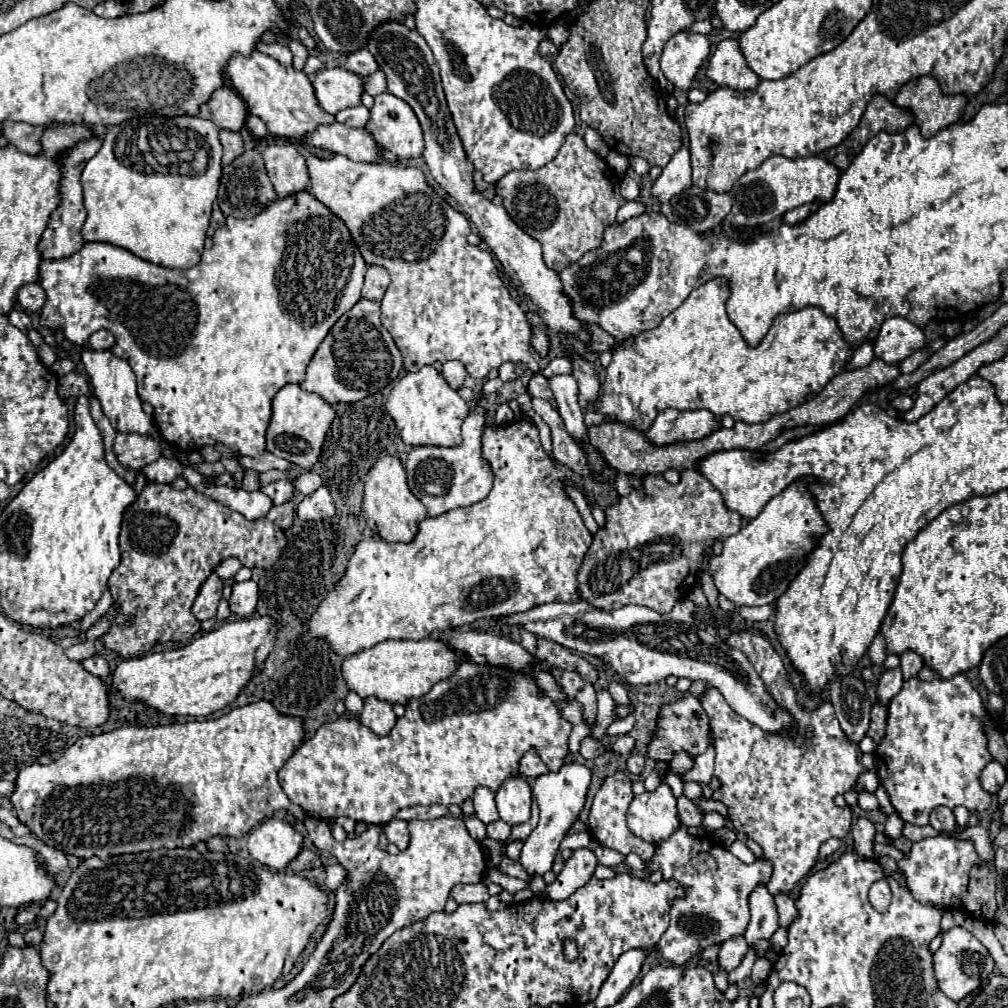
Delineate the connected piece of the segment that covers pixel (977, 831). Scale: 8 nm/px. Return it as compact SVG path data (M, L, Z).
M977 824L977 826L963 826L963 830L951 830L951 832L941 832L941 834L949 836L949 838L957 838L957 840L971 840L973 846L975 846L975 852L985 862L993 860L993 856L995 856L993 836L981 824Z

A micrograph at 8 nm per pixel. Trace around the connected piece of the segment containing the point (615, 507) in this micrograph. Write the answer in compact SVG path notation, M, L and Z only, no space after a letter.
M685 470L679 484L669 484L661 474L645 476L641 488L633 490L629 496L619 498L605 510L605 526L593 534L593 544L587 550L579 574L577 592L581 600L599 610L617 610L627 604L639 604L657 612L671 612L673 606L687 594L685 580L691 576L691 586L699 574L703 548L711 546L715 538L729 538L737 534L743 526L739 514L727 510L721 492L695 470Z

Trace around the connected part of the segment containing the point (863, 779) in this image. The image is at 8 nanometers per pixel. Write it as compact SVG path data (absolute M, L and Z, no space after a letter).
M863 772L859 778L857 778L857 782L853 784L853 792L855 794L859 794L859 792L875 792L877 788L881 786L881 782L879 782L879 776L877 776L877 772Z

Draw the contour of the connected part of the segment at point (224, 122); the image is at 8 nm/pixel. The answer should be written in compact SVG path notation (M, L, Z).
M221 86L211 94L207 104L201 104L199 116L215 122L219 128L239 132L245 124L247 108L235 90L231 90L229 86Z

